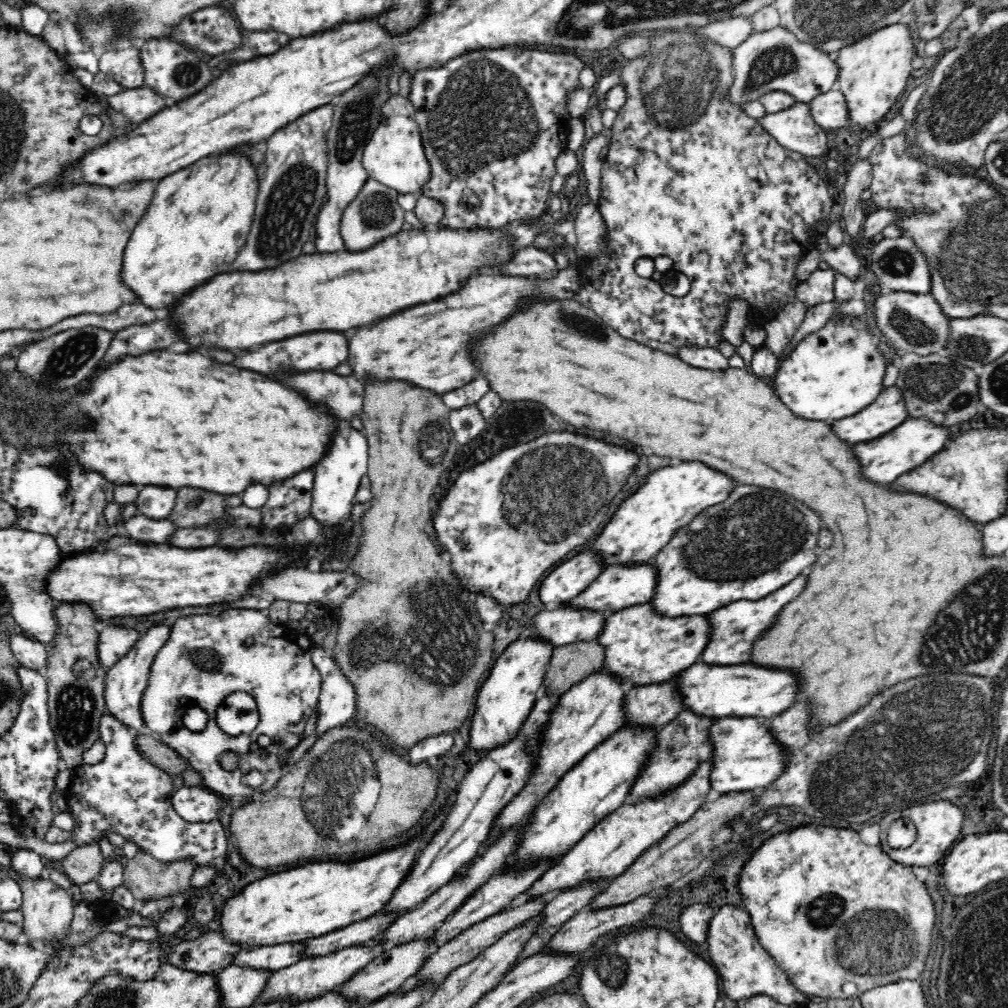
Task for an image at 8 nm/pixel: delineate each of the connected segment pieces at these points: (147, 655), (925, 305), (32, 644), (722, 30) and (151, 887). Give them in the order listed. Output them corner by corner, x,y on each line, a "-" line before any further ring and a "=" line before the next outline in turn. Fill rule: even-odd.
164,624
152,626
146,636
139,638
132,648
124,655
114,666
106,669
105,676
105,704
108,706
112,715
121,720
126,726
133,728
139,733
146,731
142,713
140,713
142,692
145,691
149,681
149,674
152,663
158,651
163,647
164,642
168,640
170,628
=
888,291
874,304
877,328
883,338
901,354
916,353
928,356
947,348
951,333
949,316
943,312
932,293
=
10,634
10,650
21,666
38,670
47,665
49,648
42,642
23,634
=
738,16
729,20
716,21
706,26
695,29
697,37
709,38
716,44
735,49
739,47
749,36
754,34
752,17
=
139,850
132,858
124,860
123,884
132,892
137,904
148,899
164,900
166,896
184,892
190,888
190,878
197,864
189,857
174,862
160,862
151,854

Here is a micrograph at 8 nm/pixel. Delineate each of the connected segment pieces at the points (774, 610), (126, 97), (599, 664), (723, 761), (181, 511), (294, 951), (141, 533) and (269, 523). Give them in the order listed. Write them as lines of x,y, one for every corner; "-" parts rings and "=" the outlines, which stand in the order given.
798,576
790,584
782,586
778,592
774,592
774,594
762,598
762,600
756,600
756,602
737,600
719,608
718,612
710,613
710,622
712,622
714,632
712,632
710,642
701,654
700,661
710,665
738,664
738,662
744,664
744,662
748,662
750,656
752,656
754,640
762,632
770,630
770,626
776,622
776,618
782,612
782,608
788,602
792,602
796,596
800,596
804,592
804,588
806,588
806,576
=
147,87
124,89
114,96
105,96
105,100
109,106
123,112
136,125
171,104
169,100
=
597,639
556,646
544,677
543,689
561,696
573,684
603,668
604,662
605,650
=
756,717
717,719
709,735
714,747
711,788
720,794
764,790
778,780
790,764
790,751
=
180,488
170,520
178,528
206,526
224,514
222,496
200,488
=
304,941
250,947
240,951
233,958
233,964
256,970
278,971
306,957
305,951
=
136,514
123,524
124,533
135,541
150,541
156,544
170,542
177,531
170,520
152,520
144,515
=
304,470
298,476
292,476
282,482
284,486
288,486
288,490
276,490
276,484
270,484
270,498
261,508
261,525
284,533
288,526
311,514
314,500
312,480
312,470

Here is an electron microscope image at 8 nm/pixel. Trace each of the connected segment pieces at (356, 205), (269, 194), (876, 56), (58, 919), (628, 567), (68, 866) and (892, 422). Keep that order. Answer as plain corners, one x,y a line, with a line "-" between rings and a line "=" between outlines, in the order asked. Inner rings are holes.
369,178
364,183
363,189
357,194
356,198
354,198
354,200
352,200
344,210
342,210
340,236
342,237
342,241
344,241
345,250
350,252
368,250
375,244
378,244
381,240
384,240
387,236
402,230
405,211
400,207
400,205
398,205
398,200
396,199
398,194
398,191
385,187
382,183
379,183
374,179
=
328,103
308,111
294,122
279,128
274,136
268,138
264,162
258,164
258,170
256,170
258,194
254,202
254,219
246,234
246,242
238,248
238,256
230,272
273,269
303,254
302,246
308,240
312,240
318,213
327,200
326,177
329,156
326,134
330,126
332,126
332,105
=
907,20
878,29
838,51
835,60
839,66
836,87
845,96
851,129
864,134
874,129
875,124
883,121
886,112
894,106
898,96
905,91
909,84
908,78
915,75
910,62
915,55
916,38
=
11,865
3,868
4,873
12,881
16,881
20,885
22,891
23,902
21,910
24,916
23,926
23,941
30,945
33,940
40,940
50,945
52,942
57,942
67,936
74,916
74,908
76,900
73,900
72,891
64,889
56,885
47,876
38,878
30,878
17,872
=
654,560
643,564
608,565
606,570
602,571
602,574
584,592
570,600
569,604
574,608
589,608
611,614
634,604
651,602
658,582
657,571
=
102,838
90,842
90,844
80,844
62,858
62,868
64,873
73,880
76,885
86,884
97,880
103,862
105,860
100,850
=
888,386
878,396
874,404
858,412
856,416
848,416
844,420
834,422
834,430
838,438
858,444
874,440
896,426
900,426
908,418
908,409
899,386

